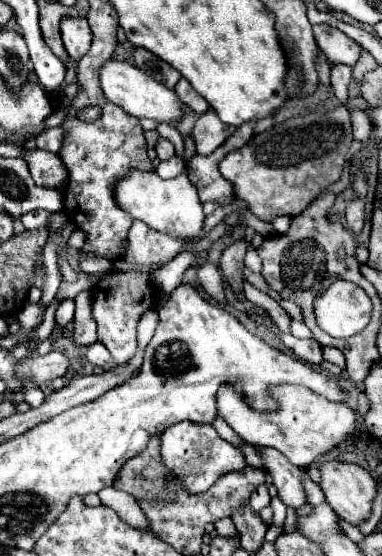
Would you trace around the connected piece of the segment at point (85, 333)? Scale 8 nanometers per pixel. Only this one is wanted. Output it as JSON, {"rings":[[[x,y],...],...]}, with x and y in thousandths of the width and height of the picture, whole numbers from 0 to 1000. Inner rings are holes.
{"rings":[[[215,523],[199,531],[199,563],[194,563],[194,585],[188,585],[188,613],[215,624],[215,621],[241,621],[254,613],[254,585],[246,585],[241,563],[236,563],[236,527],[241,523]]]}

